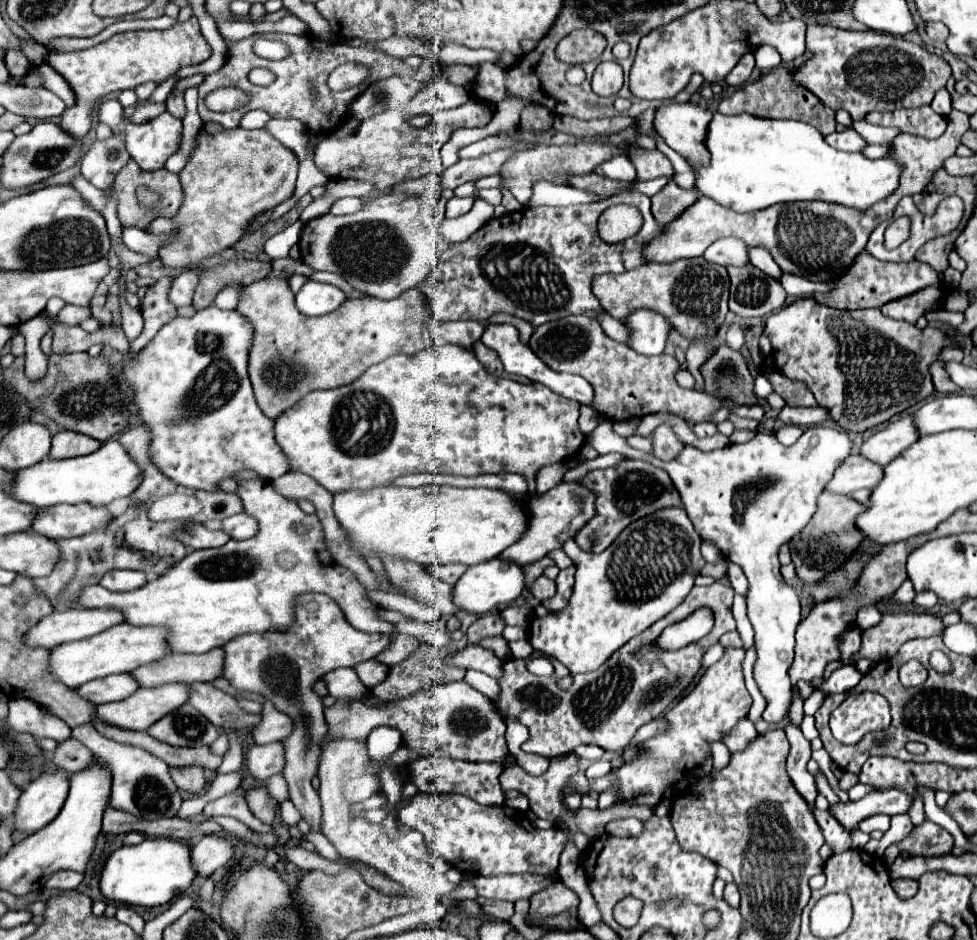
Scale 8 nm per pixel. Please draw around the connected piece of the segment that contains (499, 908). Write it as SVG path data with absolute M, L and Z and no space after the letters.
M477 898L477 902L481 904L481 908L495 918L503 918L509 920L513 916L513 904L511 902L503 902L503 900L487 900L487 898Z

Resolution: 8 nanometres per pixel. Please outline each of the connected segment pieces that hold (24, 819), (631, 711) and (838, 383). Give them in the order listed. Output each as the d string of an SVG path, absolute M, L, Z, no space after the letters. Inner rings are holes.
M65 770L43 772L21 794L15 812L15 828L37 832L47 826L63 808L69 792L69 774Z
M713 582L711 586L705 586L705 588L693 586L693 590L689 592L683 604L679 604L665 618L657 620L653 626L649 626L643 634L631 638L599 670L573 676L573 686L569 690L561 690L557 686L557 676L553 678L533 676L525 668L525 660L511 658L503 664L505 676L499 680L501 696L497 702L497 710L501 714L517 718L528 728L529 738L521 747L525 752L552 759L553 756L573 752L581 744L595 744L595 746L601 746L603 750L621 752L623 760L629 762L629 758L635 758L637 746L631 752L627 752L627 746L631 744L639 726L659 718L669 708L669 704L691 686L693 678L701 670L701 660L707 648L717 644L725 632L735 630L735 620L731 614L733 596L735 596L733 588L725 582ZM701 606L711 608L715 616L715 626L705 638L675 652L655 654L655 652L641 650L641 646L655 640L665 626L687 618L691 612L695 612ZM655 662L667 668L667 674L661 680L653 680L651 666ZM549 728L551 728L551 736L549 736Z
M799 298L771 314L765 332L773 344L775 370L779 370L789 380L805 382L817 398L819 406L829 412L831 420L849 432L871 430L933 394L935 388L929 378L929 366L939 358L943 348L961 346L945 330L935 326L925 326L921 330L915 324L887 318L877 308L853 312L835 310L815 302L813 298Z

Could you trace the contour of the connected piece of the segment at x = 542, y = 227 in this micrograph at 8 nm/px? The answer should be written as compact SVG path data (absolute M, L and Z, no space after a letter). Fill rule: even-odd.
M619 194L619 196L611 196L607 200L599 200L599 202L591 202L591 204L579 204L579 206L567 206L567 208L525 208L519 212L509 212L501 218L493 218L489 220L485 226L481 226L469 240L461 242L461 244L449 244L447 248L441 252L441 258L435 266L435 270L425 278L423 282L423 294L427 296L427 306L429 310L443 322L449 320L487 320L491 314L495 314L497 310L501 312L509 312L515 314L527 322L531 322L535 328L549 322L549 320L559 320L571 314L585 314L589 318L595 318L597 312L601 312L601 304L597 302L595 294L591 292L591 278L597 274L607 274L607 272L627 272L633 270L641 264L645 264L643 258L643 250L645 246L655 240L657 236L665 234L665 228L659 226L651 214L651 198L645 194ZM613 204L631 204L637 206L643 214L643 228L637 232L637 236L621 242L621 244L605 244L599 234L597 234L597 218L599 214L613 206ZM571 224L583 224L591 230L593 234L593 242L585 248L581 248L583 252L573 256L573 258L559 258L553 254L551 248L551 236L555 232L559 232L565 226Z

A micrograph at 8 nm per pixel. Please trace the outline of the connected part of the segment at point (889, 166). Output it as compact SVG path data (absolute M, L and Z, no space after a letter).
M715 114L707 140L711 164L697 172L703 196L735 212L755 212L779 202L823 200L855 210L869 210L899 188L903 168L891 160L869 160L859 152L841 152L829 146L821 132L807 122L767 120L751 114Z

